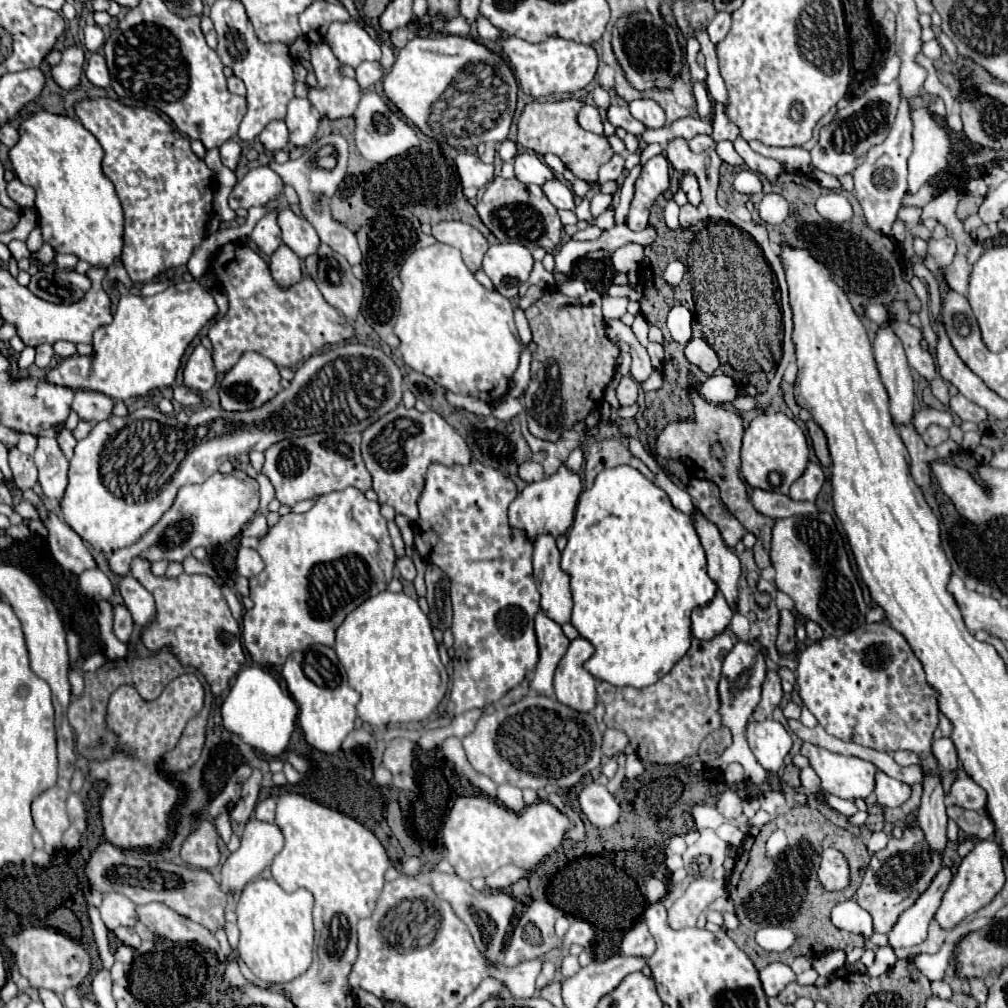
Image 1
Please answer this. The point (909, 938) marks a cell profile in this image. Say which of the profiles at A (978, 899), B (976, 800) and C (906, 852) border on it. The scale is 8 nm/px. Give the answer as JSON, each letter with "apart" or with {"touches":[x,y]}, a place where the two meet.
{"A":{"touches":[944,893]},"B":"apart","C":{"touches":[914,901]}}

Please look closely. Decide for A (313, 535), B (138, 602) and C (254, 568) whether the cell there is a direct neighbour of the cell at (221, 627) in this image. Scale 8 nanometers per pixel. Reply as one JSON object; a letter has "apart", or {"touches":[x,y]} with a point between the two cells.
{"A":{"touches":[241,638]},"B":{"touches":[150,594]},"C":"apart"}

